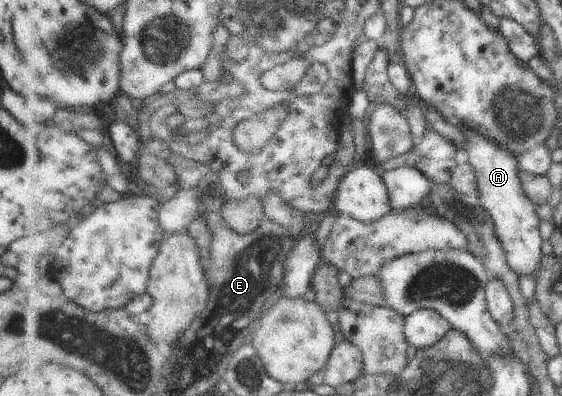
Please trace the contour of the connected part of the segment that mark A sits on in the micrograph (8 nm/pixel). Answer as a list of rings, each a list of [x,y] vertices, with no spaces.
[[[464,131],[468,137],[466,151],[469,152],[469,163],[474,167],[477,176],[477,193],[480,205],[490,213],[496,237],[506,253],[508,267],[520,275],[534,275],[540,271],[542,261],[542,237],[540,235],[541,220],[536,215],[537,207],[526,196],[521,184],[520,162],[512,152],[498,147],[492,139],[482,137],[478,131]]]

